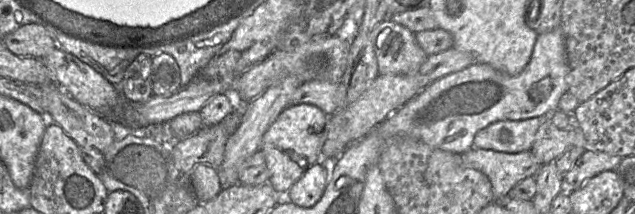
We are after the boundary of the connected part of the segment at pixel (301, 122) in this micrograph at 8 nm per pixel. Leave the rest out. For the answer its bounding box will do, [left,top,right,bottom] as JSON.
[260,104,329,195]

